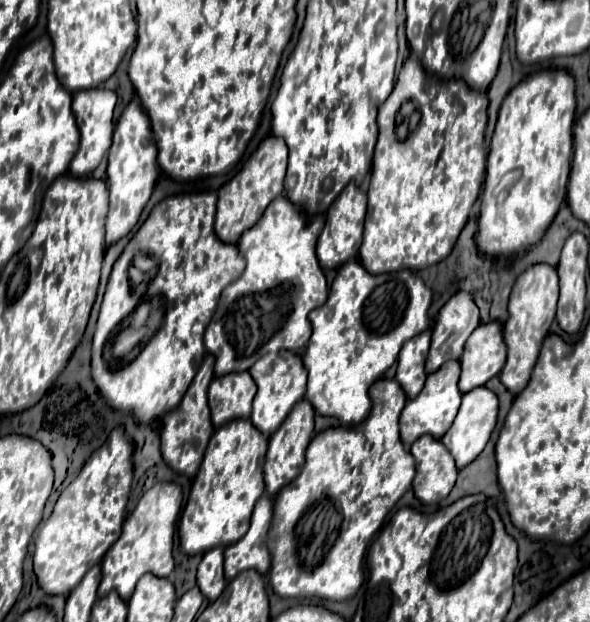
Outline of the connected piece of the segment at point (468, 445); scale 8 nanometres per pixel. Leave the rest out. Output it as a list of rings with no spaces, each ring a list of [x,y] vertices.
[[[475,388],[467,394],[463,394],[463,404],[459,408],[459,414],[455,418],[455,424],[449,428],[447,436],[441,438],[441,442],[445,444],[445,448],[451,452],[451,456],[457,462],[457,468],[465,468],[467,464],[471,464],[485,448],[485,444],[491,438],[491,432],[495,430],[497,424],[497,414],[499,414],[499,406],[497,406],[497,396],[489,390],[489,388]]]

